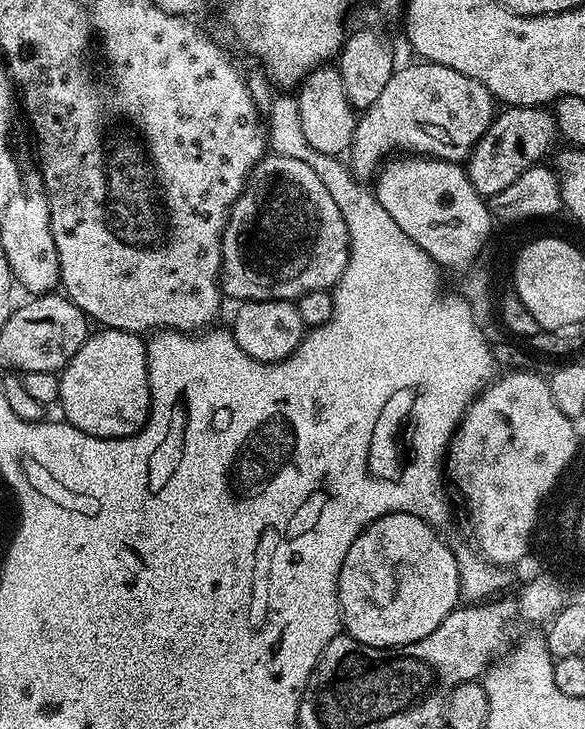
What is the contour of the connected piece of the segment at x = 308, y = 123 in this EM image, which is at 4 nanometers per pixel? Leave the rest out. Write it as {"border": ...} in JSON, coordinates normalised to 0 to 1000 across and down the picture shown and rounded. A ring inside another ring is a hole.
{"border":[[[574,91],[538,93],[511,117],[506,139],[509,162],[516,167],[516,184],[523,187],[528,200],[559,214],[586,215],[600,204],[612,154],[593,139],[578,93]]]}

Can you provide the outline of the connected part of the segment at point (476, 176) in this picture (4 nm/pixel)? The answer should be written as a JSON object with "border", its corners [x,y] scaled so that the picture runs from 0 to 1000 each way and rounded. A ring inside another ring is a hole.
{"border":[[[935,147],[860,150],[862,155],[843,158],[841,171],[824,184],[824,189],[807,202],[797,221],[797,235],[810,261],[829,272],[850,269],[885,239],[906,233],[925,224],[930,213],[954,198],[950,165]]]}

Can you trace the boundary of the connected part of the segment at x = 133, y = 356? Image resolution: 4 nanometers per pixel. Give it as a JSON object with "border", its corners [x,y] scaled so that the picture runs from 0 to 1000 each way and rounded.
{"border":[[[173,449],[152,460],[149,469],[120,491],[120,497],[101,512],[103,517],[103,546],[99,560],[109,564],[108,575],[118,582],[125,582],[133,590],[140,590],[156,598],[168,601],[209,601],[210,598],[227,598],[232,593],[241,593],[246,580],[253,578],[253,565],[260,561],[260,542],[256,540],[256,524],[253,523],[253,473],[234,457],[202,453],[200,450]]]}

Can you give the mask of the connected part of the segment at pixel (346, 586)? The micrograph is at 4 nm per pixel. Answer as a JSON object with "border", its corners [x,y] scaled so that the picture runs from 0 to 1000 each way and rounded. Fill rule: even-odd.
{"border":[[[668,702],[658,708],[650,708],[631,724],[622,724],[612,738],[605,738],[605,749],[591,760],[585,771],[581,783],[581,844],[585,846],[586,860],[593,871],[603,872],[612,881],[626,881],[626,886],[646,886],[648,889],[685,889],[691,883],[706,883],[721,875],[728,875],[766,846],[771,840],[788,827],[786,816],[786,789],[783,787],[783,771],[779,770],[778,756],[752,742],[752,735],[744,723],[728,717],[721,711],[708,705],[692,702]]]}

